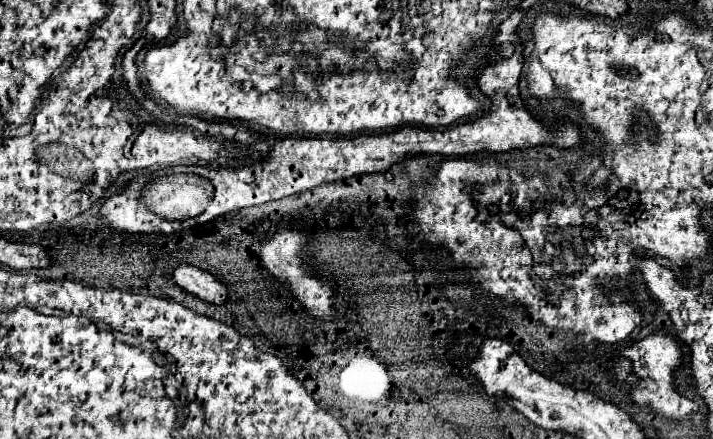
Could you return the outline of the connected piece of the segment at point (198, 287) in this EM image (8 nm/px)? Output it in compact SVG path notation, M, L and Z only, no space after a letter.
M179 266L173 272L173 278L177 286L195 294L203 302L209 302L215 306L221 306L227 302L227 288L205 270L199 270L195 266Z

